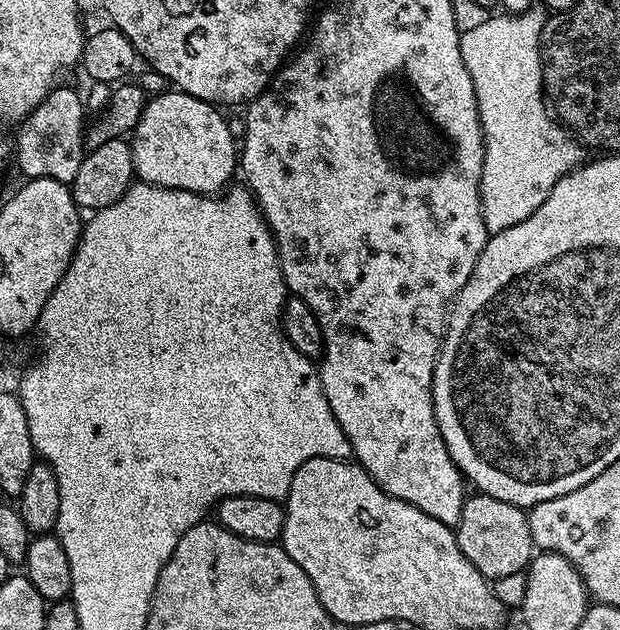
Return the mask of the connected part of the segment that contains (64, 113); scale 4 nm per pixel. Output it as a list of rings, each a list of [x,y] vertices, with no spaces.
[[[59,86],[49,93],[49,97],[20,125],[21,133],[17,136],[17,160],[29,171],[32,179],[51,178],[64,184],[72,185],[75,174],[79,174],[79,166],[83,159],[83,133],[87,128],[85,120],[85,104],[81,96],[73,88]]]

